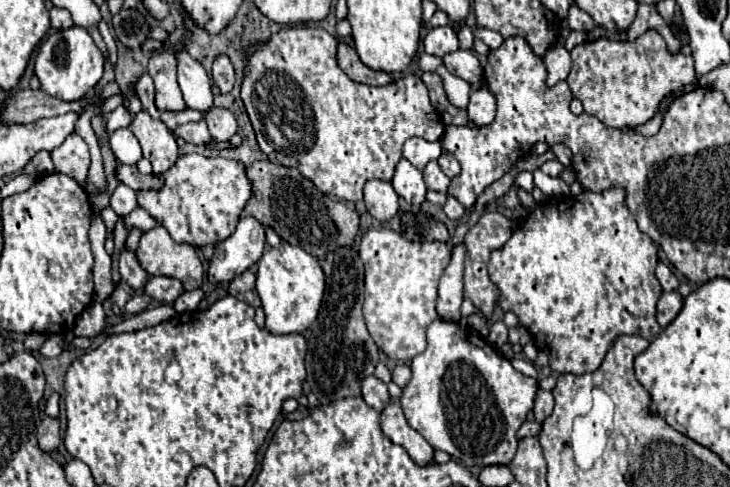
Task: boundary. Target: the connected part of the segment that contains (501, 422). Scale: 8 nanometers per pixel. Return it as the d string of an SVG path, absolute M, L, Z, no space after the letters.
M440 318L428 326L428 348L412 358L410 368L412 380L408 382L408 386L404 386L400 400L402 410L408 424L418 430L432 448L448 452L456 462L468 468L512 462L518 446L516 430L532 410L538 392L538 382L534 378L528 378L522 372L514 370L512 364L476 332Z

